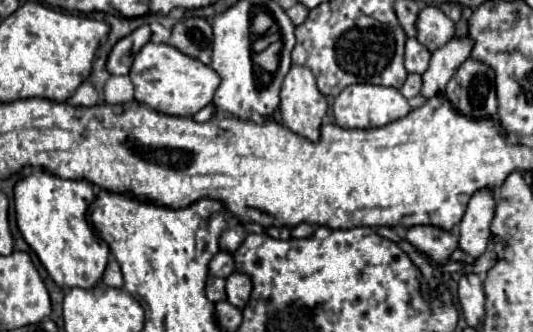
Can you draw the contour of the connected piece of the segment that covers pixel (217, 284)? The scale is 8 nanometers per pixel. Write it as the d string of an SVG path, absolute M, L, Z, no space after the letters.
M210 277L206 283L206 297L214 303L226 299L226 279L220 277Z

